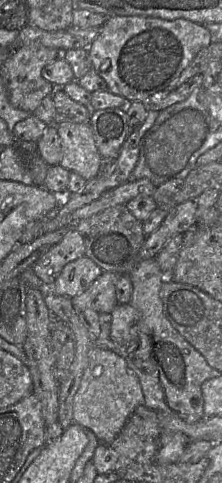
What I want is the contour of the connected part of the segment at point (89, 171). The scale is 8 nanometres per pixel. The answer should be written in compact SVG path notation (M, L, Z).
M90 123L57 125L62 146L60 166L82 176L87 182L100 172L104 160L96 146Z

